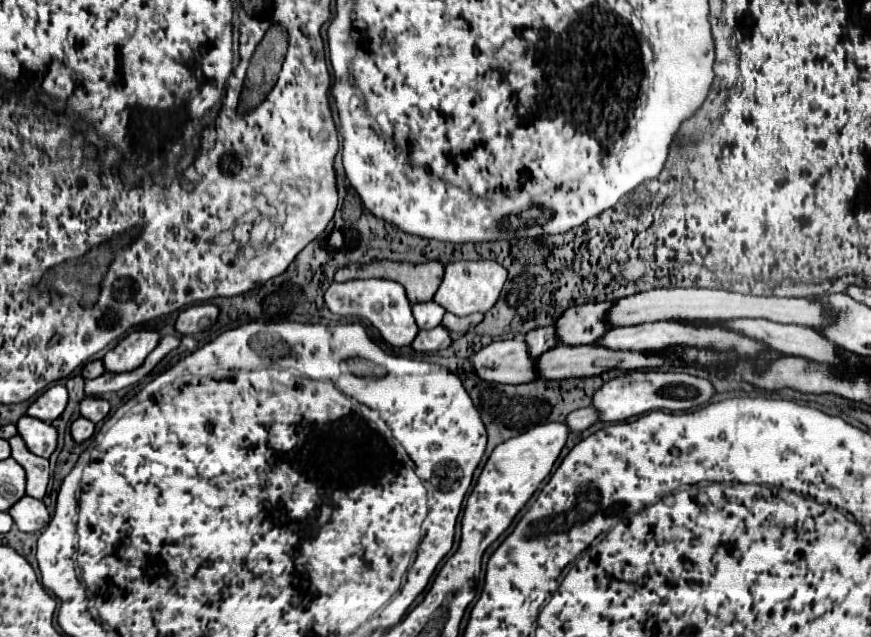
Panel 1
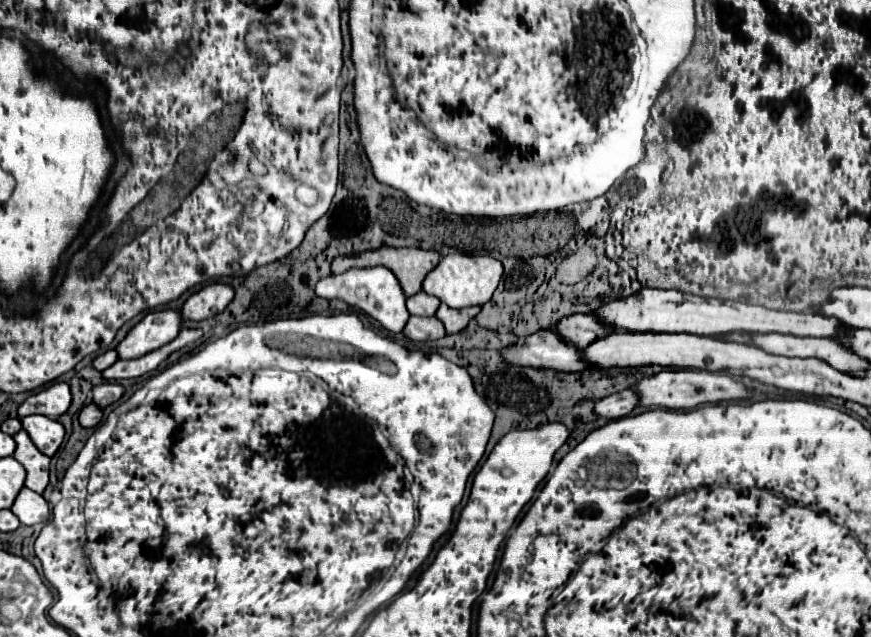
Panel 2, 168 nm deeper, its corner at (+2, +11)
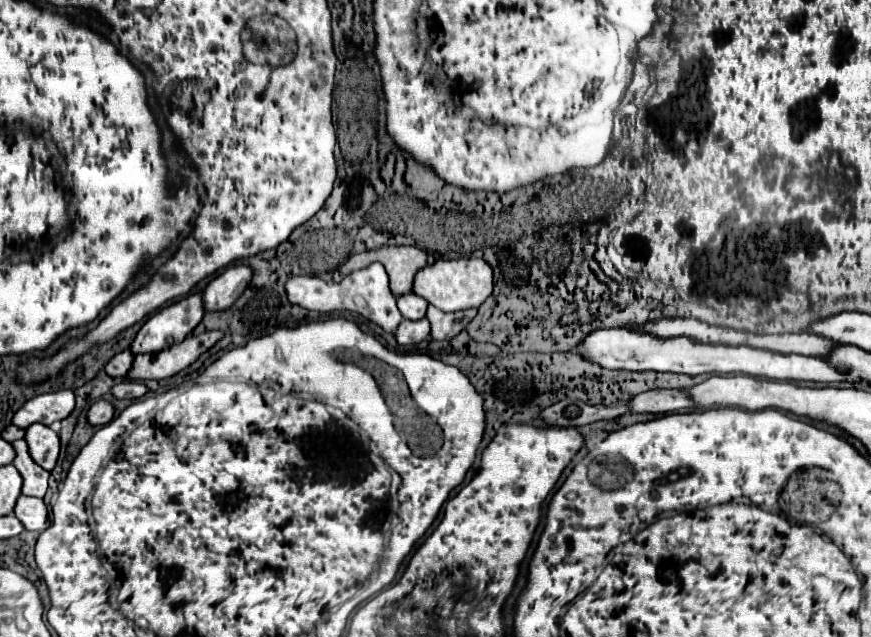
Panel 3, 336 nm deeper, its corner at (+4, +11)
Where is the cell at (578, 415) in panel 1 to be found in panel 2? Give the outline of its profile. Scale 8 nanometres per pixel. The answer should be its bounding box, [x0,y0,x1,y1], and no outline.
[595,389,639,419]

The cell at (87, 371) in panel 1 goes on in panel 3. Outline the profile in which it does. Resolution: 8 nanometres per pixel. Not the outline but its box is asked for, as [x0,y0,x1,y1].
[105,351,133,377]

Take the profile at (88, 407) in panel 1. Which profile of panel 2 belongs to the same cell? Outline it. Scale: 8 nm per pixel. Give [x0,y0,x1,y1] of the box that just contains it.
[93,383,125,407]

